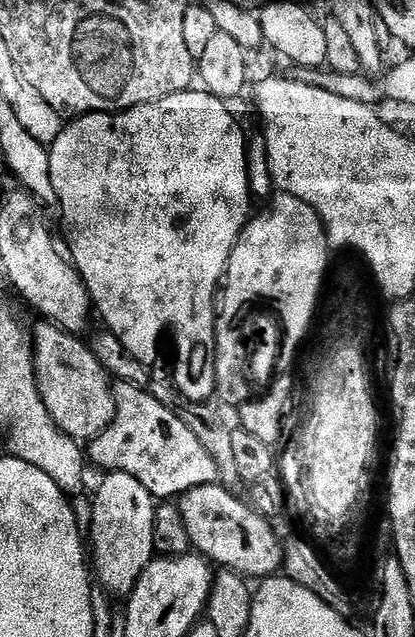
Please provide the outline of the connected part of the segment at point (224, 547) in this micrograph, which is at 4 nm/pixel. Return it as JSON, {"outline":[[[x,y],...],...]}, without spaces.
{"outline":[[[216,483],[196,486],[177,501],[180,514],[184,514],[184,526],[188,526],[188,538],[193,551],[205,556],[215,565],[231,572],[238,572],[247,578],[253,578],[253,576],[265,578],[275,575],[284,564],[280,540],[278,544],[278,536],[274,533],[275,525],[266,517],[261,516],[245,499],[237,500],[234,496],[237,495],[231,489],[222,487],[221,483]]]}

